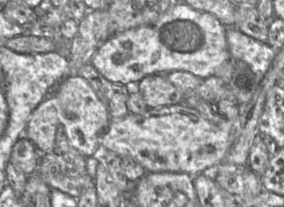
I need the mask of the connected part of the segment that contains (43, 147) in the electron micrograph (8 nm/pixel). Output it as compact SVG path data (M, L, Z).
M66 76L56 87L56 91L48 95L32 112L25 130L25 136L35 145L40 153L50 153L55 146L57 129L63 125L70 146L78 150L86 158L91 157L101 146L100 134L108 127L111 118L106 106L100 101L88 81L79 76Z

